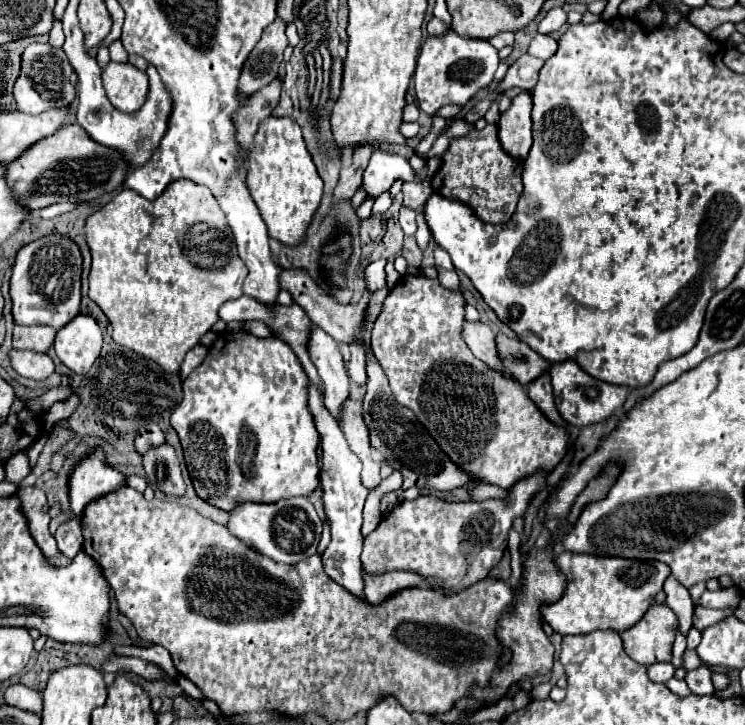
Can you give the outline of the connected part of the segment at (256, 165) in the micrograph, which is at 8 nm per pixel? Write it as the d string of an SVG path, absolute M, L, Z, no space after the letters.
M265 118L247 160L247 186L269 228L269 236L285 246L299 246L323 196L323 180L317 176L317 168L305 148L301 126L291 118Z

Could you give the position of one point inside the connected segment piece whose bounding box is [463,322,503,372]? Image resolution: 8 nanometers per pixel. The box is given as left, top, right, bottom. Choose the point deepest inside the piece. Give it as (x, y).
(479, 337)

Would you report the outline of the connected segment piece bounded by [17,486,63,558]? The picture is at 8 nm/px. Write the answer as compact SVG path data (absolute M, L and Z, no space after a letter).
M35 486L19 488L17 500L19 500L21 512L23 512L25 518L27 518L29 532L31 532L33 540L37 542L37 546L41 548L41 552L43 552L47 558L63 556L61 550L57 548L55 538L49 534L49 514L47 514L49 506L47 506L47 498L45 498L43 490L39 490L39 488L35 488Z

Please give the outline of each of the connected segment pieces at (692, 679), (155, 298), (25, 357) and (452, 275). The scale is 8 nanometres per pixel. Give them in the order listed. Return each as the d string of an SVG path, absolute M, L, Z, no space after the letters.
M699 666L691 672L687 672L685 676L685 682L687 686L691 688L693 694L713 694L715 688L713 688L713 682L711 682L711 670L707 666Z
M175 180L173 184L169 184L169 188L165 188L165 192L161 196L157 196L155 200L145 200L143 196L139 196L133 190L123 188L117 196L113 196L111 202L107 202L103 208L99 208L97 212L93 212L91 216L87 216L85 220L85 240L87 246L91 250L93 256L93 264L91 264L91 272L89 272L89 298L105 312L105 316L109 318L111 326L113 326L113 340L125 348L131 348L133 352L157 362L161 368L165 368L167 372L179 372L181 362L187 354L187 350L191 350L195 344L199 344L199 340L211 330L211 326L219 320L219 308L223 302L233 300L243 296L241 292L241 284L245 280L245 264L243 260L237 256L237 246L233 244L233 232L227 226L225 214L219 208L217 200L213 198L213 194L201 186L195 184L191 180Z
M11 350L11 364L21 376L31 380L47 380L55 372L55 364L47 354L37 354L29 350Z
M437 270L437 272L439 272L439 282L443 288L461 292L461 282L459 282L459 276L455 270Z

